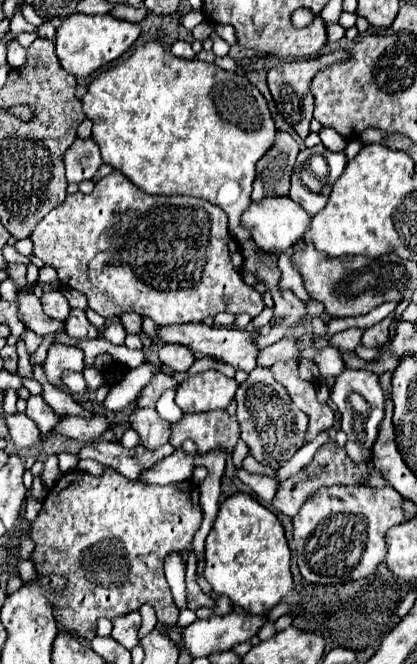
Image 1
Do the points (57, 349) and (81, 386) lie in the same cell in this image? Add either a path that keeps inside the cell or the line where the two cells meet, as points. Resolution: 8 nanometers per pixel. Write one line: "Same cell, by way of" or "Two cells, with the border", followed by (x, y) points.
Two cells, with the border (70, 393), (69, 387), (66, 387), (66, 384), (62, 383), (62, 375), (64, 375), (64, 371), (83, 371)

